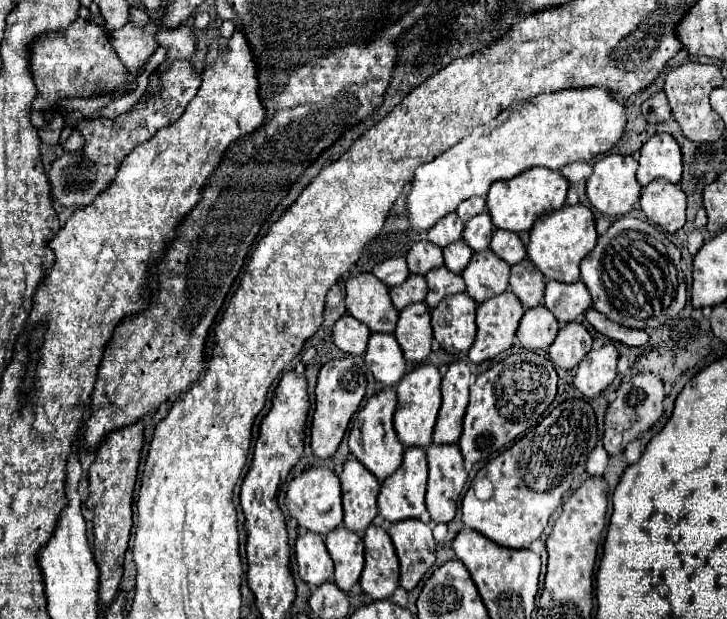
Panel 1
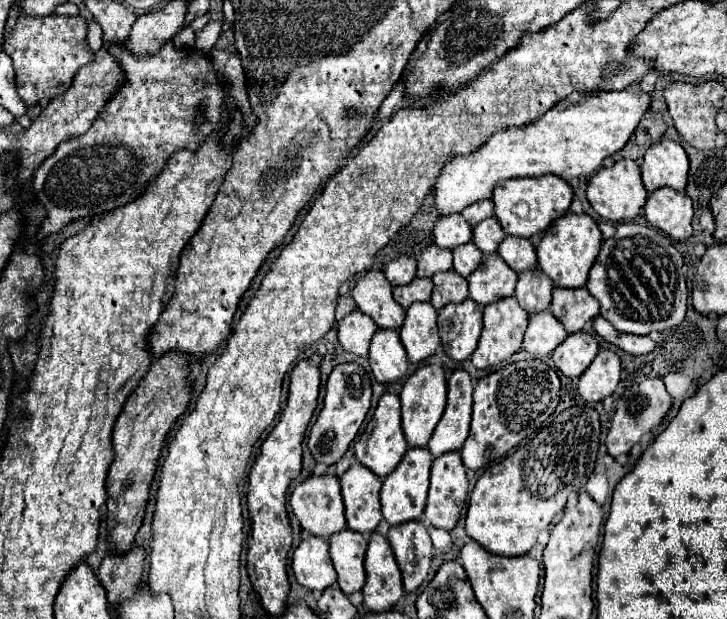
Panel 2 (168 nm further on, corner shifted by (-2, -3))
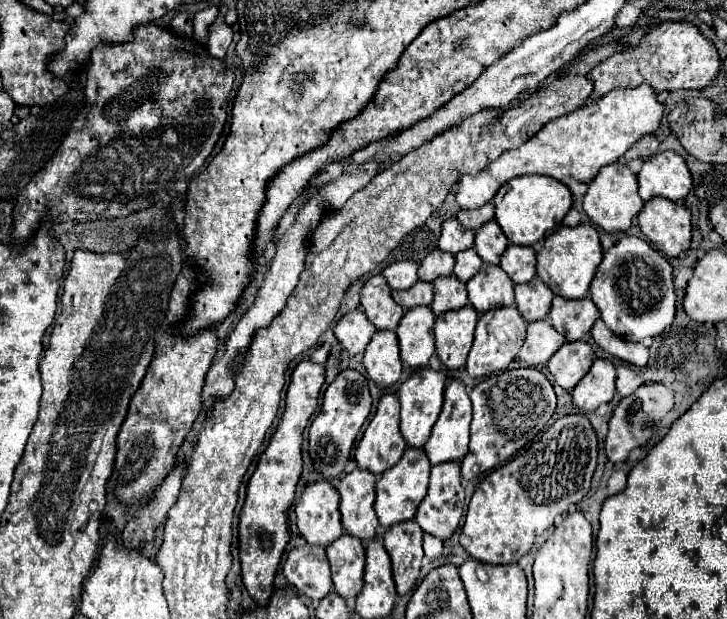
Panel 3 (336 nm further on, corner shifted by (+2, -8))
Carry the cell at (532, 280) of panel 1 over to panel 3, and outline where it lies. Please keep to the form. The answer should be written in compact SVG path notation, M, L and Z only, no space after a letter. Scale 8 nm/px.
M538 277L528 283L516 285L516 307L528 323L546 319L552 299L554 293Z

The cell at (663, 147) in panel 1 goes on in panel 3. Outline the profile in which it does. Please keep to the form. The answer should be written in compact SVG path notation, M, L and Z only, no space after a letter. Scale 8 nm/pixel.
M662 151L644 161L638 173L638 193L644 201L652 197L666 197L682 201L692 189L692 175L686 161L674 151Z

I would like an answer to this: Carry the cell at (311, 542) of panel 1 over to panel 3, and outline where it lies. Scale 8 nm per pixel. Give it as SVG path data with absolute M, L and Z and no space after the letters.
M302 545L292 549L286 555L284 577L314 601L324 599L332 591L330 565L324 547Z

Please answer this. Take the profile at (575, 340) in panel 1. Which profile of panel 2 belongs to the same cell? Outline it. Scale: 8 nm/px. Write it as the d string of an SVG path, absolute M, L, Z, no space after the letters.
M588 332L568 334L568 338L554 350L552 360L556 370L568 378L578 378L598 354L598 342Z

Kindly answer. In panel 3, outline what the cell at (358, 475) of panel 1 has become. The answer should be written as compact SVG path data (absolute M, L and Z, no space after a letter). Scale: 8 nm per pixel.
M354 469L340 485L340 513L344 529L358 539L372 539L378 527L374 513L376 475L366 469Z

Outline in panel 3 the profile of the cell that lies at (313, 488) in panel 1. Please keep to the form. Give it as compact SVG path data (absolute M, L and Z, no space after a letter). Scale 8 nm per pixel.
M318 481L304 489L296 503L296 515L306 543L326 547L344 535L338 503L340 495L328 481Z

